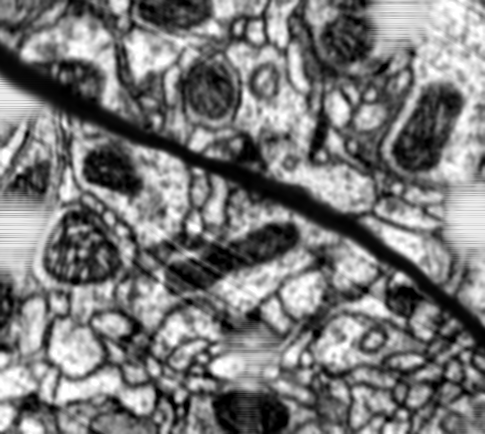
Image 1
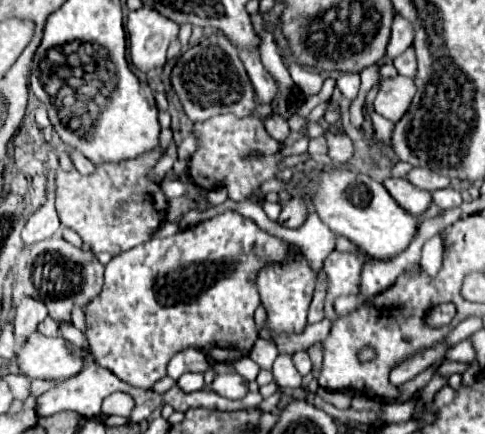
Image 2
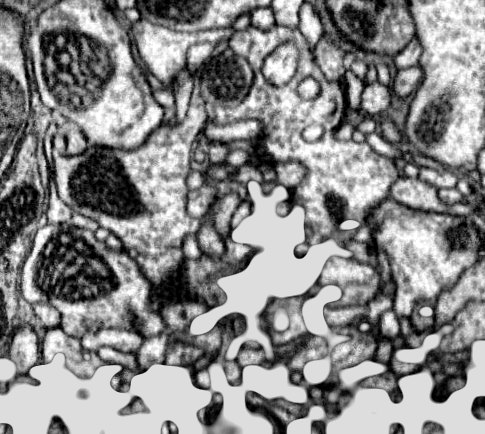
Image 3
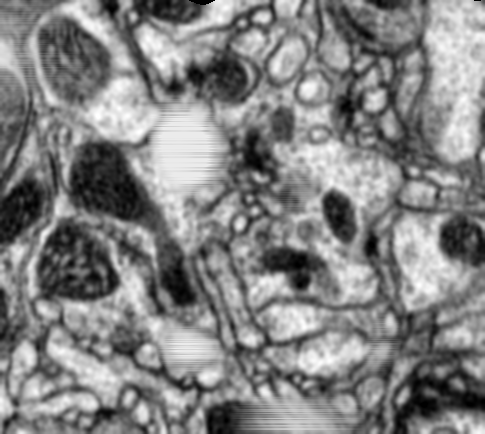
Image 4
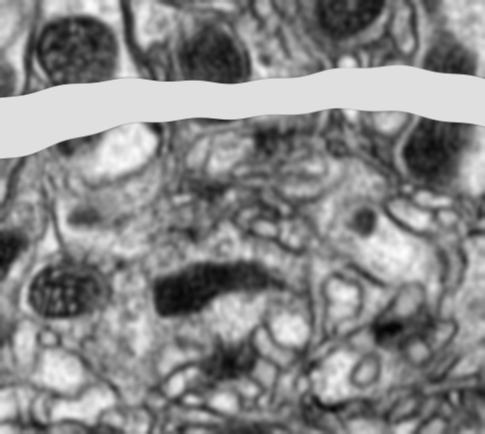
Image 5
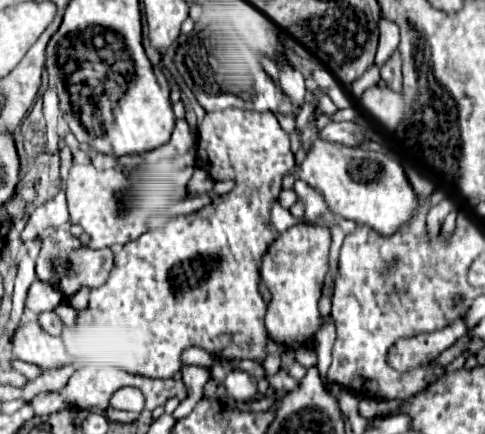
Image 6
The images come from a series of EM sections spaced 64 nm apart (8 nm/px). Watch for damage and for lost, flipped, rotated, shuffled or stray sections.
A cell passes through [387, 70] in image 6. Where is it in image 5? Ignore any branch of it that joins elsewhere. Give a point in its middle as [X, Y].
[406, 44]

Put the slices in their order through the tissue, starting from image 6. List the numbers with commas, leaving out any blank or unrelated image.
6, 2, 5, 1, 3, 4

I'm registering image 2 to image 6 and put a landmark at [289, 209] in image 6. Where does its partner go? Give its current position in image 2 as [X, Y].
[277, 222]

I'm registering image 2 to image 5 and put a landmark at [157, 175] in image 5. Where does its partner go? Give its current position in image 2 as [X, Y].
[157, 158]

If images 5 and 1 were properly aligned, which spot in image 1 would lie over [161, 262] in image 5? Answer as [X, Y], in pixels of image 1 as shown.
[169, 245]

